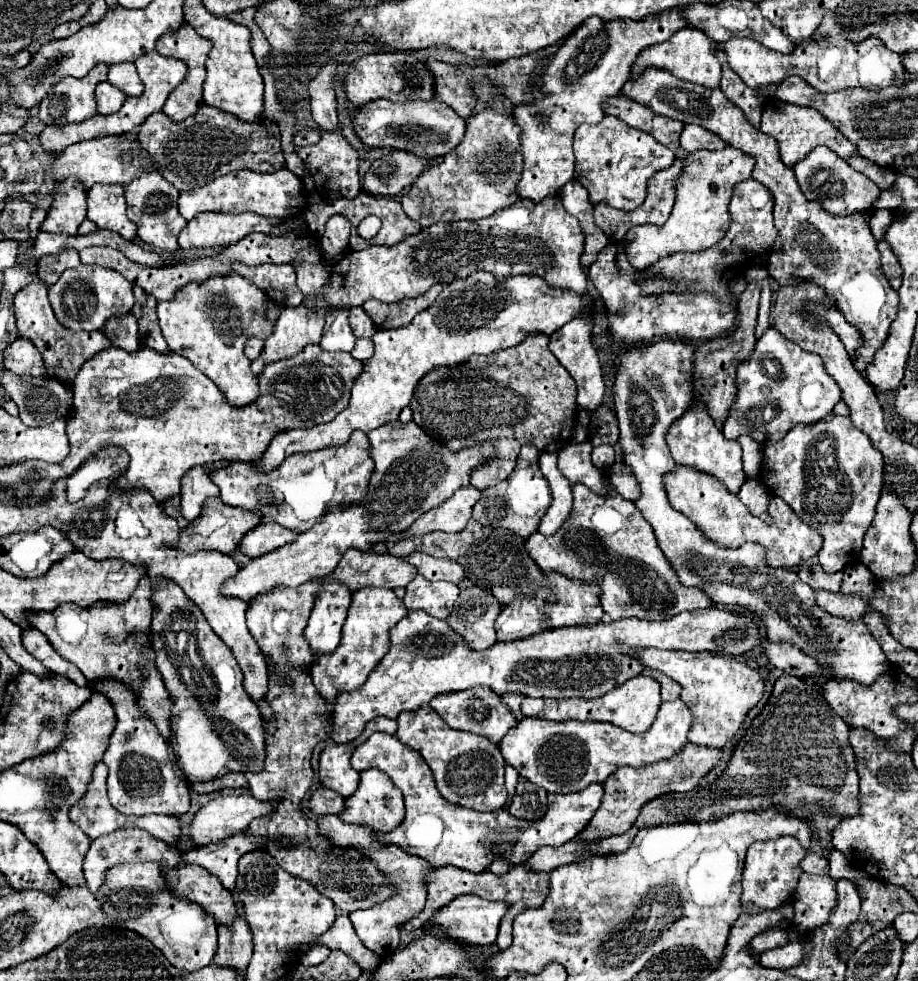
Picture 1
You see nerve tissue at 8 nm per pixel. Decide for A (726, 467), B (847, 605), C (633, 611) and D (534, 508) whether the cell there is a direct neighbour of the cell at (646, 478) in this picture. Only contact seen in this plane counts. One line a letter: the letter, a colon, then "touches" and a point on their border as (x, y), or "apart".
A: touches (666, 434)
B: touches (833, 613)
C: touches (666, 557)
D: apart

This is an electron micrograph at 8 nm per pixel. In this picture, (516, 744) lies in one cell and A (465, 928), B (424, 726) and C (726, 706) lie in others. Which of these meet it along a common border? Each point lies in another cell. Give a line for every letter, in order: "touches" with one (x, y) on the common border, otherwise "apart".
A: apart
B: touches (502, 754)
C: touches (692, 715)

